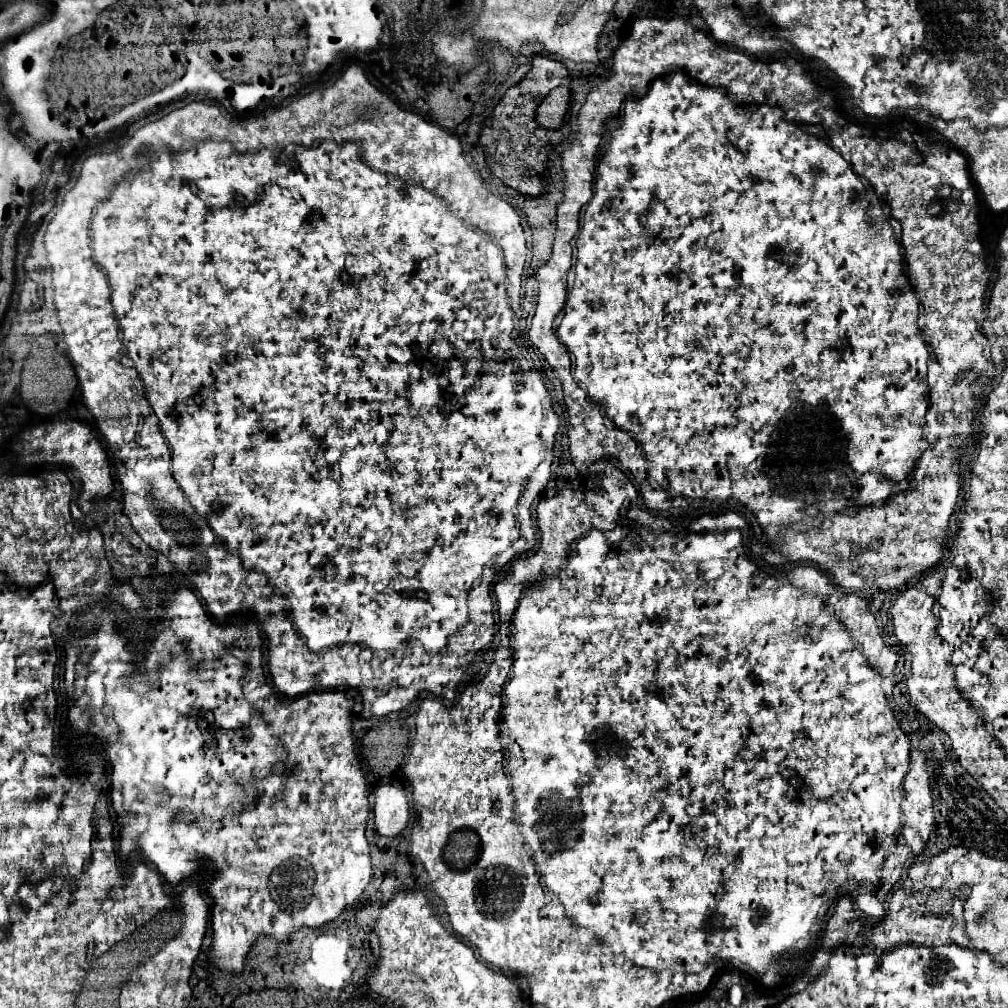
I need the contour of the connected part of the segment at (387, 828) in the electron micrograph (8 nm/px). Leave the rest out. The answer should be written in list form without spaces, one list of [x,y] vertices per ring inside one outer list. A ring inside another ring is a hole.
[[[381,783],[375,791],[375,829],[381,835],[399,835],[409,821],[409,801],[403,787]]]

